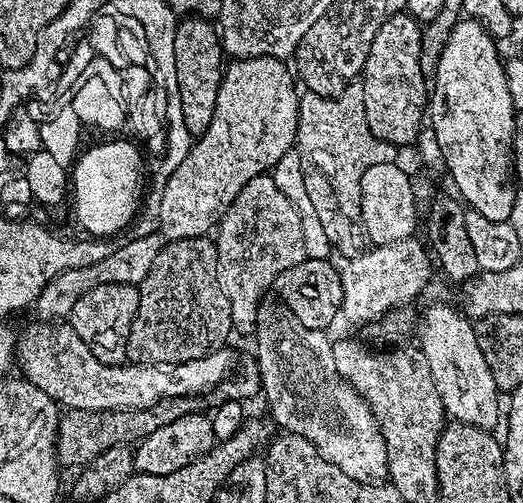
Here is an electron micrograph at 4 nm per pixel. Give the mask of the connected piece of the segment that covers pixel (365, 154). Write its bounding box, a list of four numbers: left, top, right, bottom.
[294,79,396,258]

